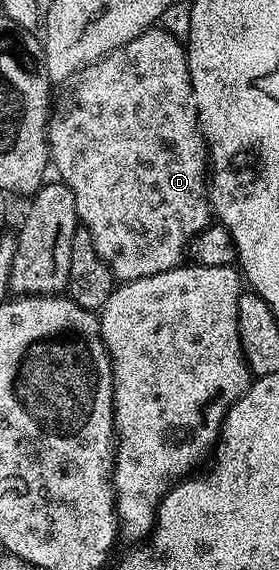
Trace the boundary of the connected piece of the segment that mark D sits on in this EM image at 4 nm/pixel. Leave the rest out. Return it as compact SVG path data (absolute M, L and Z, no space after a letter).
M160 26L149 28L139 38L129 40L101 60L96 60L81 69L76 77L77 85L73 88L74 104L69 104L61 113L54 115L49 121L47 139L52 167L57 167L60 183L67 185L71 194L75 194L75 210L80 227L86 228L99 258L113 271L113 279L117 282L134 280L135 278L151 278L151 274L163 274L172 268L182 267L187 256L187 249L194 236L211 223L209 206L209 185L207 183L207 165L209 154L205 147L205 138L201 135L201 126L197 122L197 107L193 101L193 87L189 77L189 57L187 48Z

